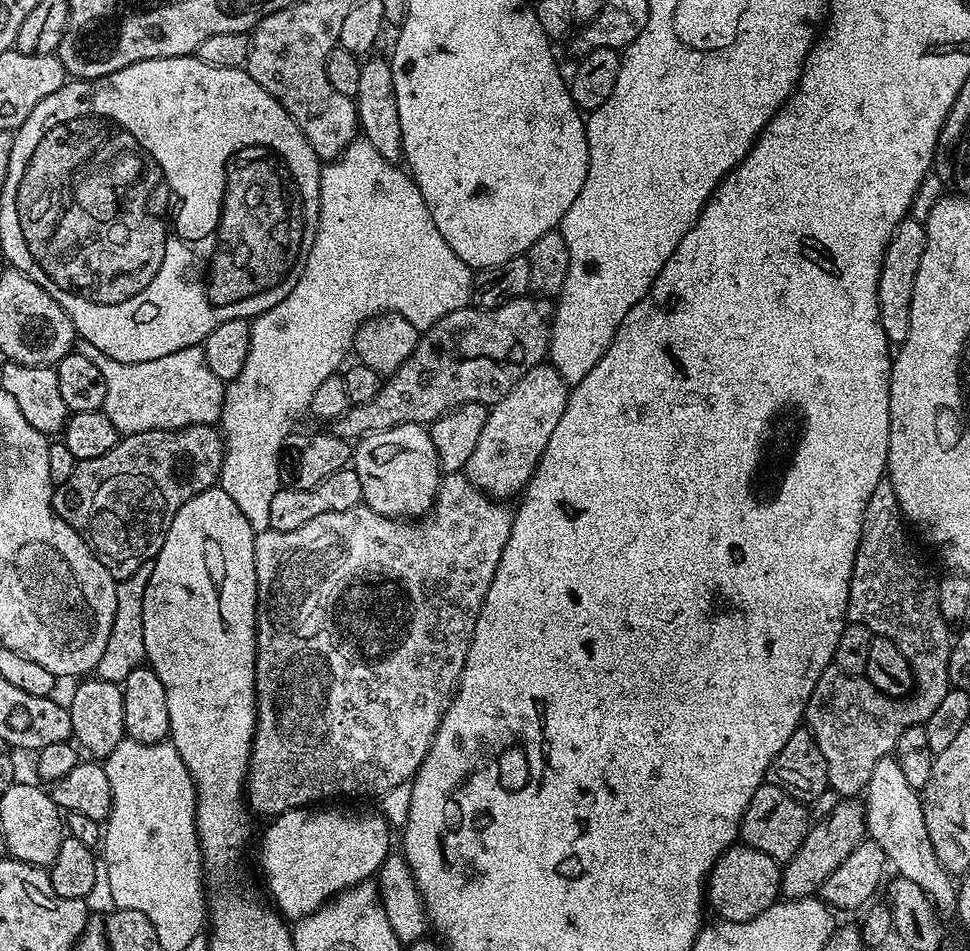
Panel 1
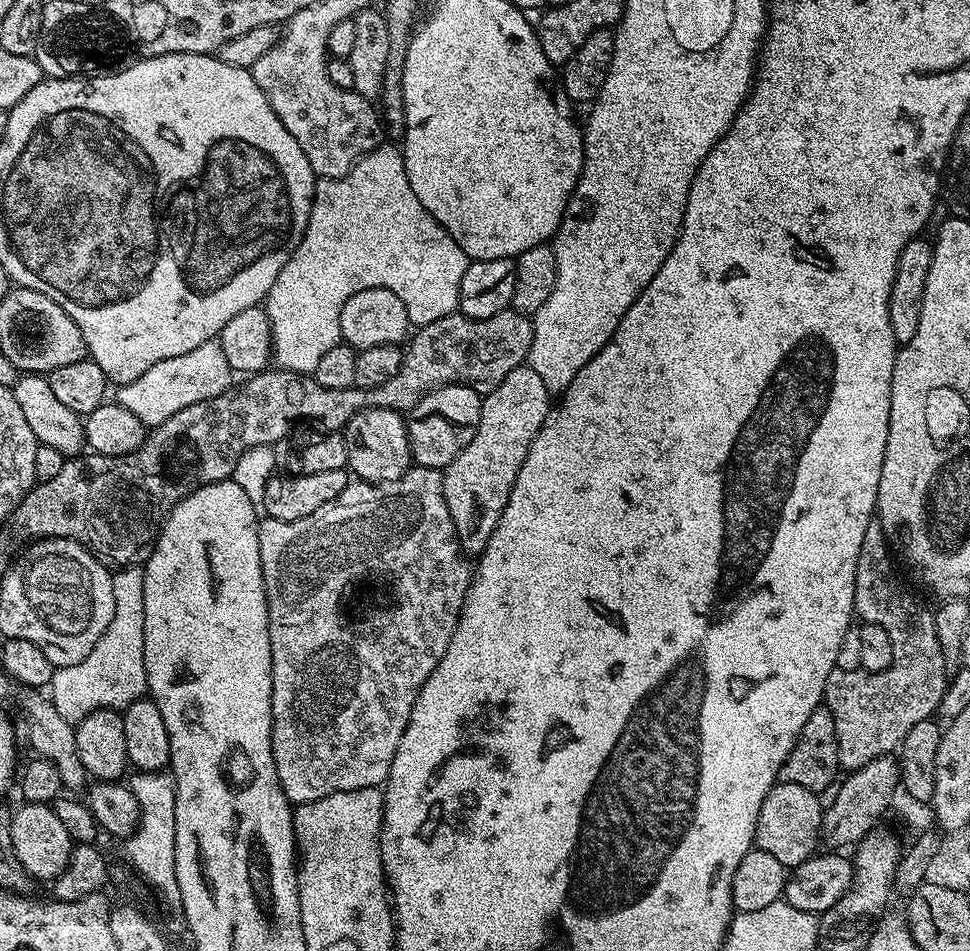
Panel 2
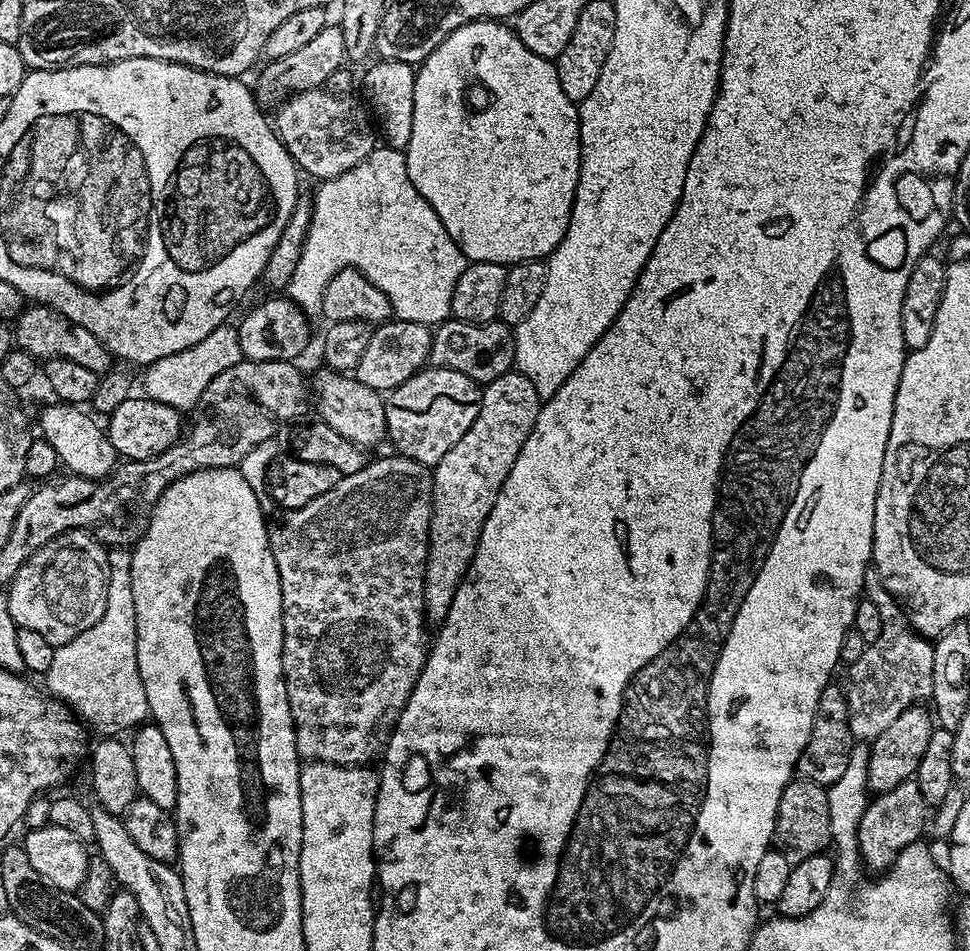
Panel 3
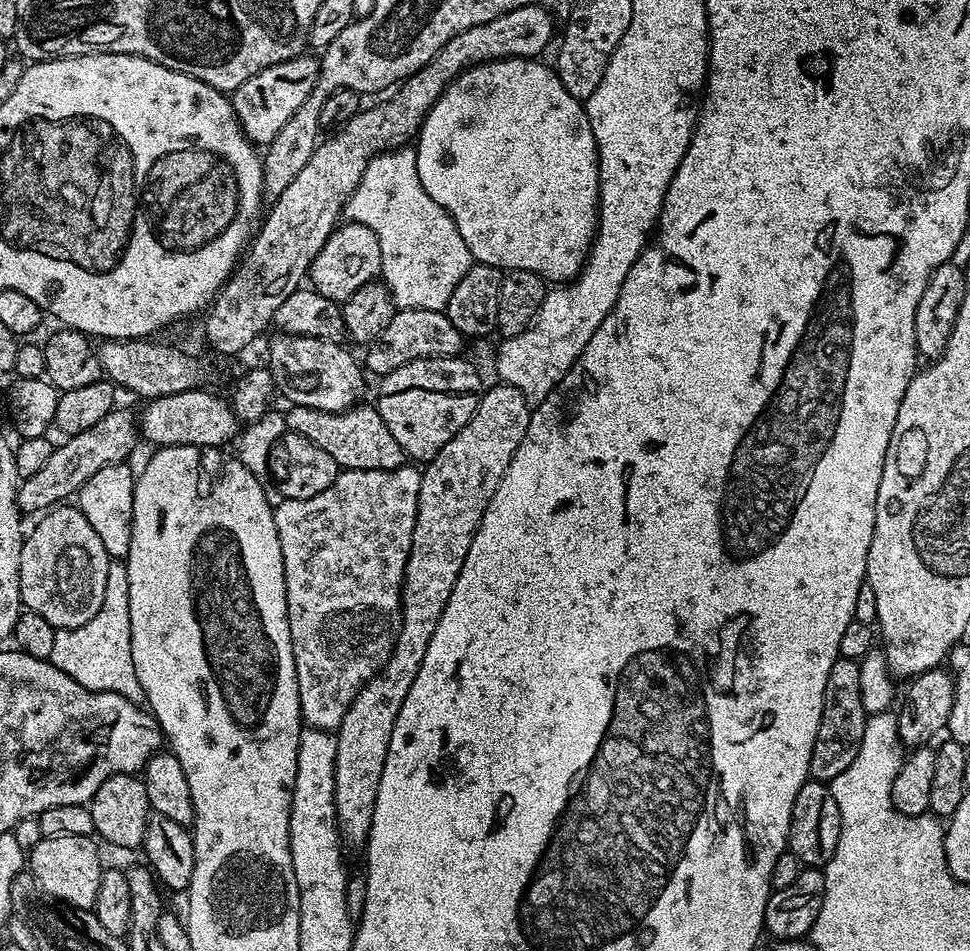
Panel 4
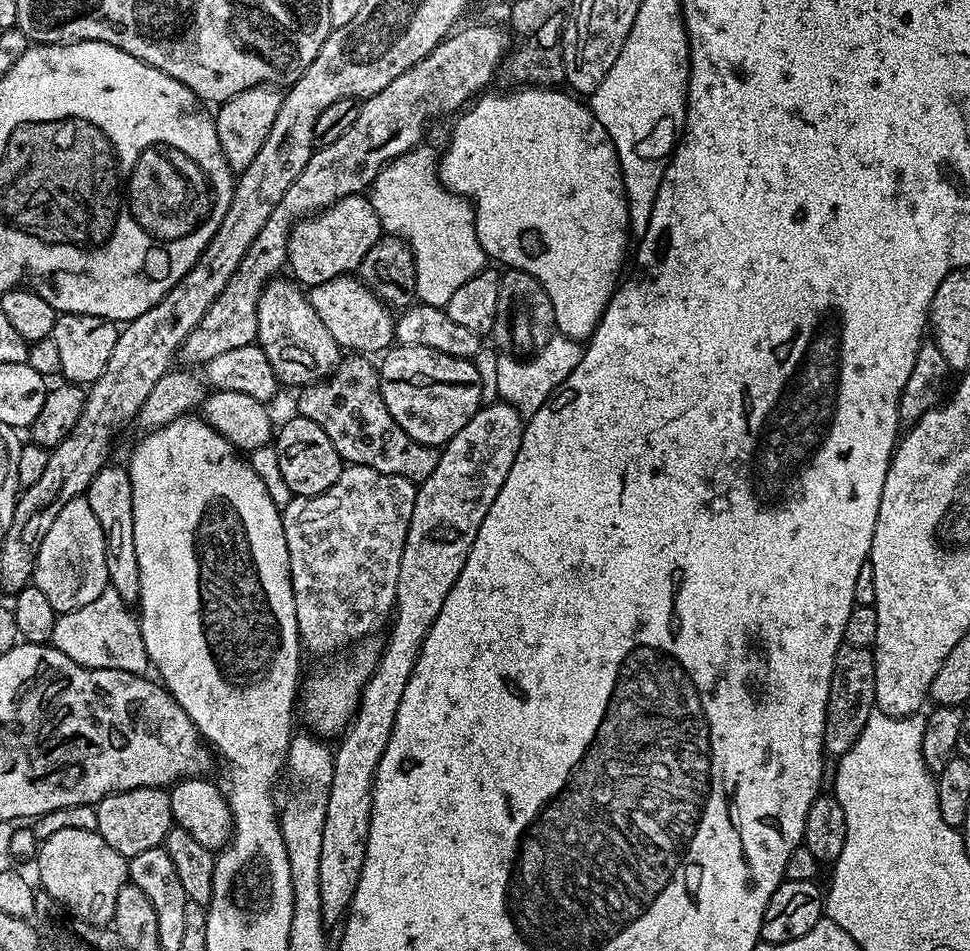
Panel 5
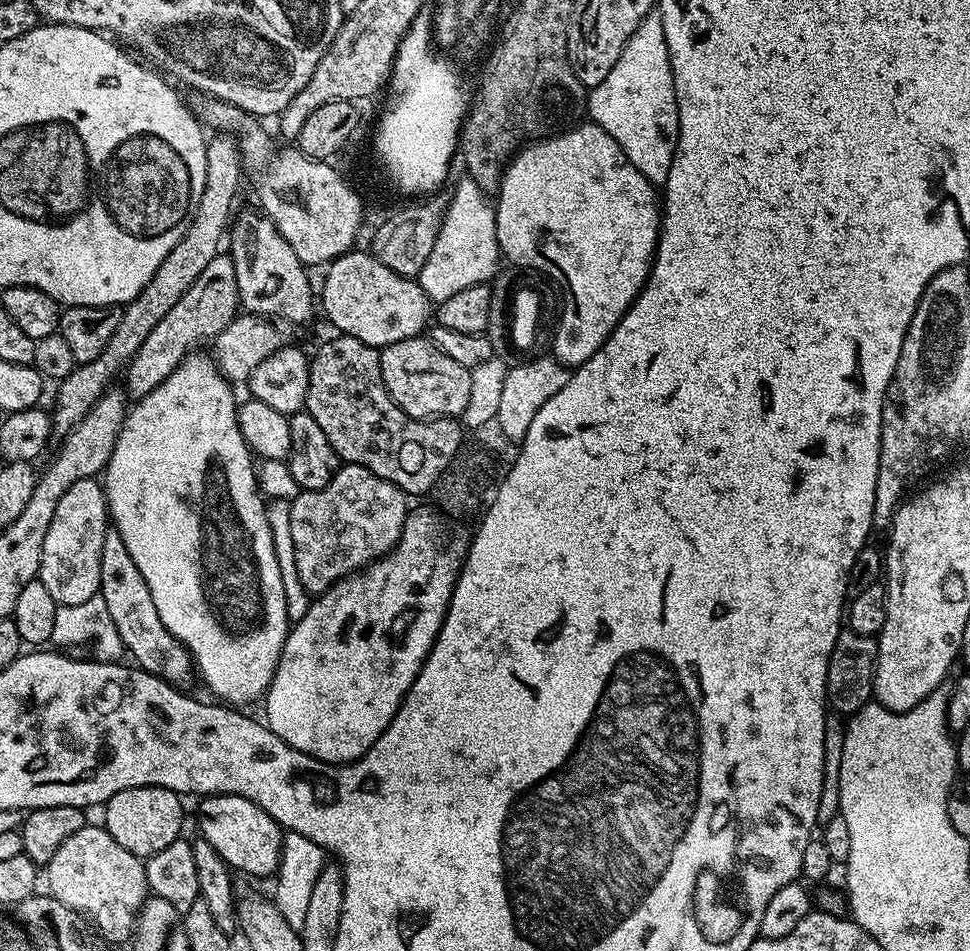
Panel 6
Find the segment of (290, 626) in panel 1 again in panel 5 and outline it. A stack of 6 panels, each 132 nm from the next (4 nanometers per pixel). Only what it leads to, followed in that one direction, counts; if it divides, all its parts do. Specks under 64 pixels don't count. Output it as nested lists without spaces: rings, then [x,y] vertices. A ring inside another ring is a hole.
[[[350,464],[345,467],[343,474],[326,490],[317,496],[298,496],[291,500],[282,510],[284,518],[284,533],[286,534],[286,550],[290,562],[290,578],[294,590],[294,610],[298,618],[298,634],[300,643],[305,649],[308,648],[316,656],[324,656],[335,648],[344,648],[371,632],[376,632],[384,624],[384,619],[391,617],[396,603],[396,587],[398,586],[398,566],[402,562],[402,550],[406,546],[406,534],[410,530],[410,518],[414,514],[414,502],[416,501],[417,485],[411,480],[401,476],[382,474],[370,466],[358,466]]]

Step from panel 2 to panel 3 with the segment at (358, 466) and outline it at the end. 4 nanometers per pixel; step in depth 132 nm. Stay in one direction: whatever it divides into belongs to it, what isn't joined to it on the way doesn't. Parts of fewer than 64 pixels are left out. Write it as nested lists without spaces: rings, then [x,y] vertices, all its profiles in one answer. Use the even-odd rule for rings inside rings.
[[[323,370],[316,377],[311,377],[310,388],[314,393],[316,404],[320,407],[319,419],[325,424],[334,426],[342,438],[350,438],[360,448],[372,450],[375,444],[385,443],[388,435],[386,426],[385,397],[381,393],[370,390],[370,386],[362,386],[355,375]]]

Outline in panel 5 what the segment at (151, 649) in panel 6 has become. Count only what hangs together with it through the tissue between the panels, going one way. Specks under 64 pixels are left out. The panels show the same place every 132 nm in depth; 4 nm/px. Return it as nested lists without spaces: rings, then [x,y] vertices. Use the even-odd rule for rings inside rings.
[[[105,466],[90,482],[87,490],[90,510],[94,510],[94,518],[102,526],[102,534],[106,542],[106,574],[108,583],[130,605],[140,599],[140,571],[138,570],[138,554],[134,554],[134,514],[132,513],[132,487],[127,467],[112,468]]]

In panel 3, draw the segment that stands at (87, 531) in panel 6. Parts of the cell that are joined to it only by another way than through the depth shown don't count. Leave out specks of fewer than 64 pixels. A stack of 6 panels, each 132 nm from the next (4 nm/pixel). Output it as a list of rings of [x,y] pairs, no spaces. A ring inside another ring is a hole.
[[[63,532],[38,549],[12,579],[6,592],[10,618],[14,618],[17,628],[35,630],[54,646],[65,644],[78,638],[82,630],[90,630],[102,618],[107,589],[105,545],[88,532]]]

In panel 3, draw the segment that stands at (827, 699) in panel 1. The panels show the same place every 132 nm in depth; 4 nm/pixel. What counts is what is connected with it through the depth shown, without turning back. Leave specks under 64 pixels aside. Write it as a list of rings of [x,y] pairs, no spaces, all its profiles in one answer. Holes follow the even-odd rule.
[[[869,571],[865,576],[864,592],[866,598],[878,606],[878,614],[882,614],[882,634],[878,642],[865,647],[858,662],[847,665],[848,684],[845,683],[843,689],[853,737],[860,742],[871,742],[898,719],[898,714],[931,697],[934,650],[933,641],[921,636],[909,624],[900,601],[884,589],[884,581],[876,571]]]

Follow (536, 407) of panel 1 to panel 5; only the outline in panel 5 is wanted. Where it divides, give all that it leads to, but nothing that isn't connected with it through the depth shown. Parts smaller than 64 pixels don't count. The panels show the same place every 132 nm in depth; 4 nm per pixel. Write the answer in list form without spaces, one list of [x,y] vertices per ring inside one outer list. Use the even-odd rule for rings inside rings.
[[[503,402],[485,403],[470,418],[470,422],[466,422],[466,426],[462,426],[462,430],[458,430],[458,434],[454,434],[454,438],[443,445],[438,466],[434,466],[434,474],[419,481],[414,514],[410,518],[410,530],[406,534],[406,546],[402,550],[402,562],[398,566],[394,605],[396,625],[384,644],[384,653],[379,653],[371,676],[360,689],[360,704],[356,707],[356,715],[339,737],[340,745],[335,745],[334,748],[334,774],[328,791],[322,830],[322,858],[318,858],[318,894],[322,897],[322,918],[325,925],[339,925],[347,917],[348,907],[358,890],[358,878],[362,878],[362,866],[366,862],[366,842],[372,817],[372,780],[376,777],[376,767],[386,750],[386,742],[390,742],[394,718],[398,714],[398,702],[402,702],[402,690],[406,690],[406,682],[414,670],[420,648],[446,602],[446,594],[450,594],[454,582],[458,582],[458,574],[462,574],[462,566],[478,534],[478,526],[482,526],[482,518],[486,518],[494,498],[498,498],[498,490],[502,490],[502,482],[506,482],[506,474],[510,474],[510,466],[514,466],[524,425],[525,421],[520,412],[514,410],[514,406]]]

